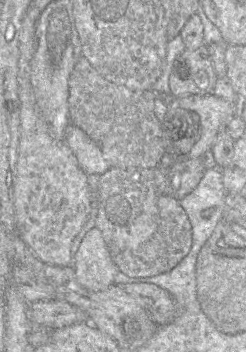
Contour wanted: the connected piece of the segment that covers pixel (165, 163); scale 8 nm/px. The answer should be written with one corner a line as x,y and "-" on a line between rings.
165,154
158,168
170,180
173,197
181,201
198,186
205,174
201,158
177,160
172,154

